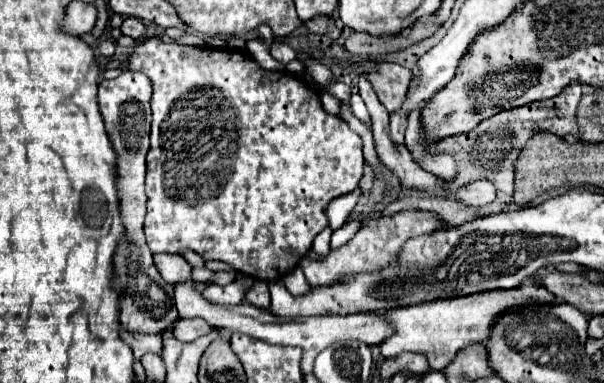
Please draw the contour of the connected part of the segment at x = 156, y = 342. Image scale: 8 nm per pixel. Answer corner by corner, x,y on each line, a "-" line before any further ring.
121,328
121,338
131,346
135,360
139,360
143,354
152,352
154,354
161,354
162,352
162,335
145,335
137,334
137,332
127,332
125,328

